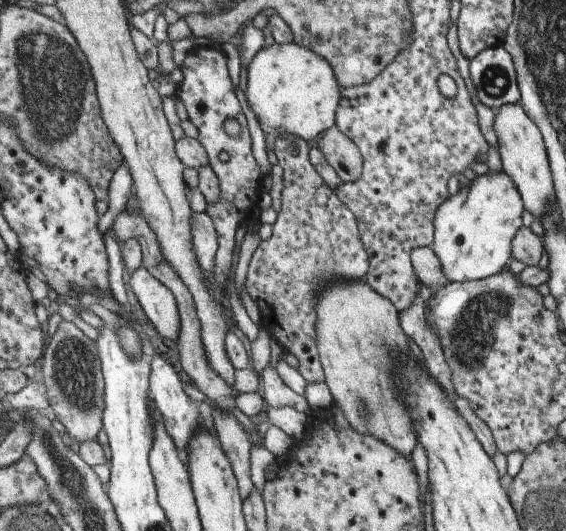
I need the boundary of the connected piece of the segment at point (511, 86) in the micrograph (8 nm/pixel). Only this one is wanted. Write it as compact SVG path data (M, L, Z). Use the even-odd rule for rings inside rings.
M491 47L478 53L470 60L469 72L479 102L490 109L495 111L502 105L520 103L516 69L504 47Z

